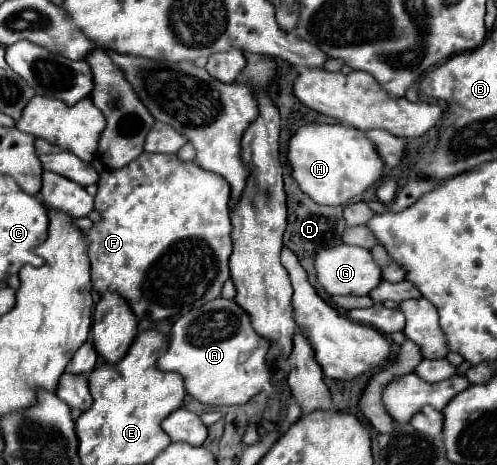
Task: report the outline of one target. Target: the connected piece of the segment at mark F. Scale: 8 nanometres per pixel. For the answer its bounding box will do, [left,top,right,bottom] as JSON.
[86,152,232,320]

